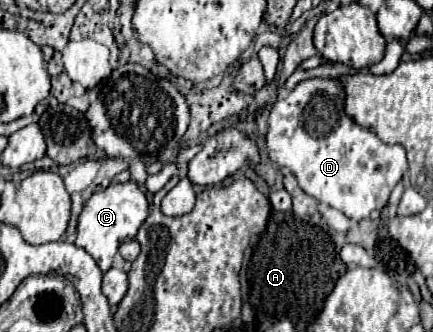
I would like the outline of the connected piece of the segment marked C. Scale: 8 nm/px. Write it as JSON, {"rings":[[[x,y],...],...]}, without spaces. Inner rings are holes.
{"rings":[[[129,179],[125,183],[113,183],[103,191],[97,191],[83,207],[83,213],[79,215],[79,235],[75,245],[83,247],[99,265],[101,271],[107,271],[113,263],[113,257],[121,243],[133,241],[141,223],[149,215],[149,203],[145,193],[139,189],[139,185]]]}

